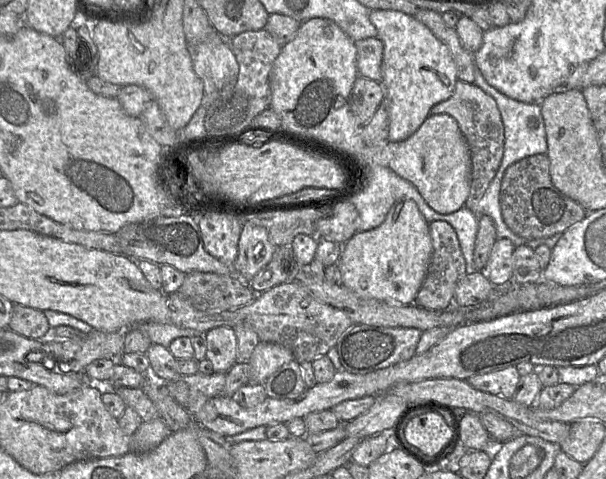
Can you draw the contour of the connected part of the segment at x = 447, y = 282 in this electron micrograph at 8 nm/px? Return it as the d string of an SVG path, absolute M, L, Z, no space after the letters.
M446 221L429 224L433 254L426 278L415 298L414 304L424 309L443 311L454 304L455 286L467 274L467 266L454 228Z

